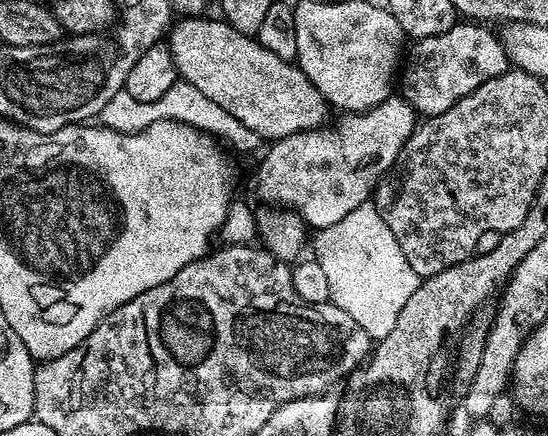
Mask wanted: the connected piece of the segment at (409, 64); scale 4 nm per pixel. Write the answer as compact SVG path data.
M457 23L441 35L420 37L412 44L415 45L412 49L410 46L401 65L401 77L403 75L401 96L403 100L411 104L411 108L415 110L416 114L422 115L424 118L436 117L438 113L449 111L449 107L453 107L465 95L477 91L477 87L481 87L481 83L507 72L509 68L507 53L504 52L498 36L487 29L490 28L479 23Z

